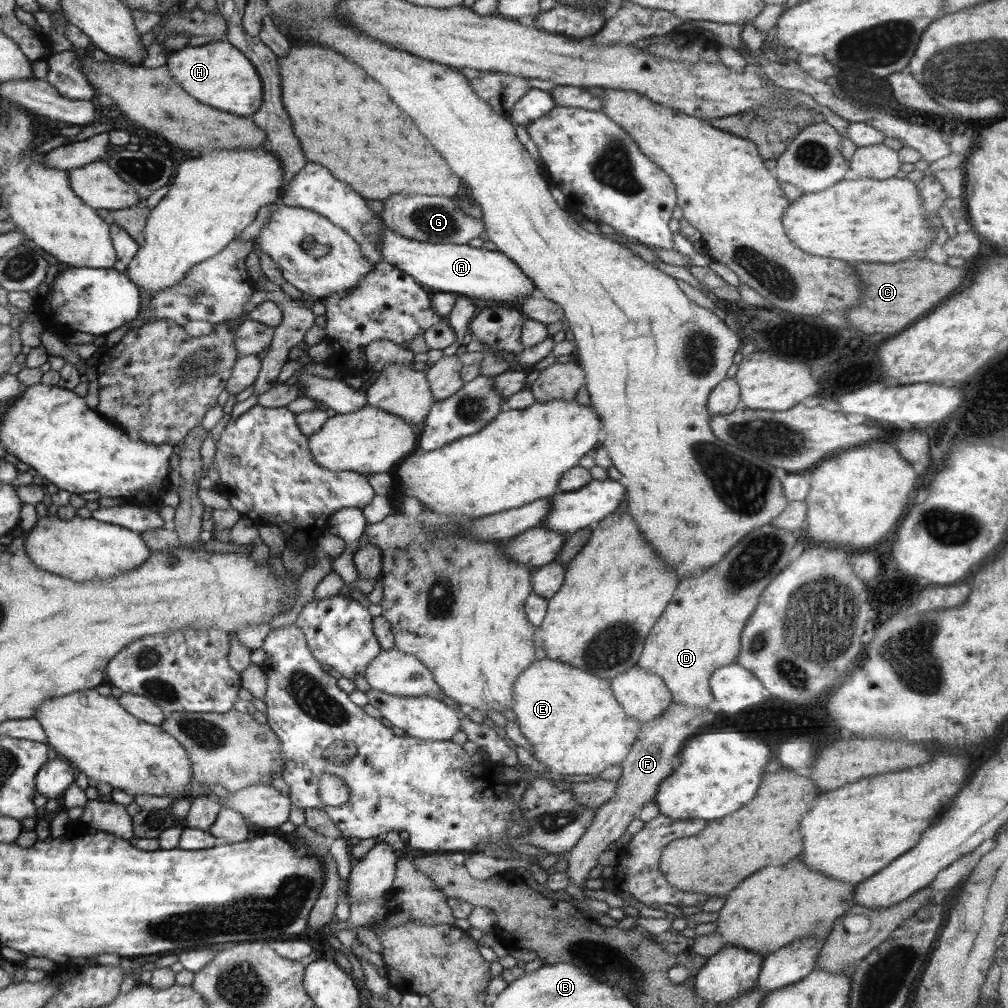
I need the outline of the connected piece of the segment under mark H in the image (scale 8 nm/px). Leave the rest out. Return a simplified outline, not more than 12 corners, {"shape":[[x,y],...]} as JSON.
{"shape":[[226,40],[165,65],[198,103],[240,116],[262,104],[250,59]]}

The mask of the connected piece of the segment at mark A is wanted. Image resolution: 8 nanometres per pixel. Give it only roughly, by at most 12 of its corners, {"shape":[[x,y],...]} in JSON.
{"shape":[[384,225],[381,260],[431,292],[518,307],[538,294],[502,251]]}

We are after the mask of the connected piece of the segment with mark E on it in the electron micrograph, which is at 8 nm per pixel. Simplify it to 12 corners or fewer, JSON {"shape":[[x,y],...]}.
{"shape":[[536,659],[512,710],[546,770],[626,760],[641,724],[610,680]]}

